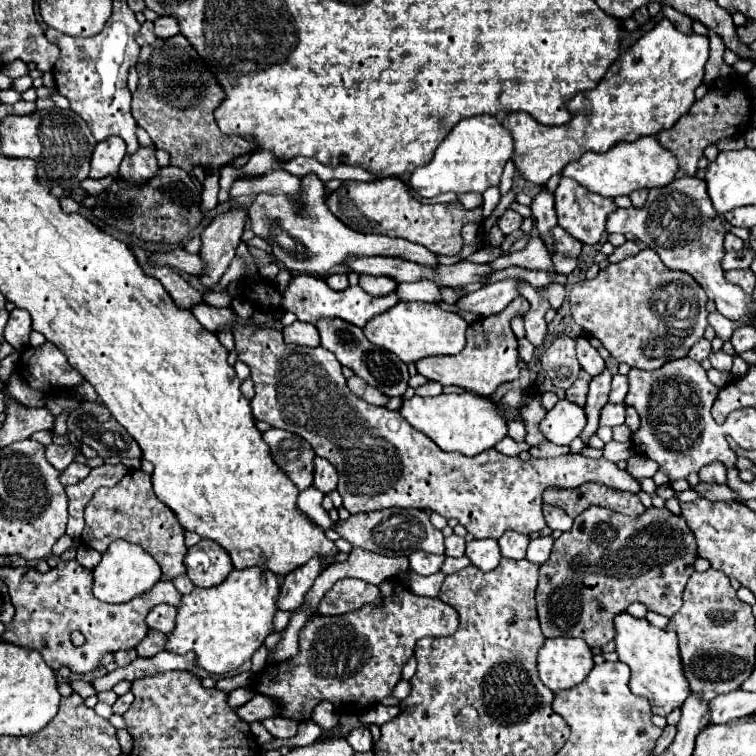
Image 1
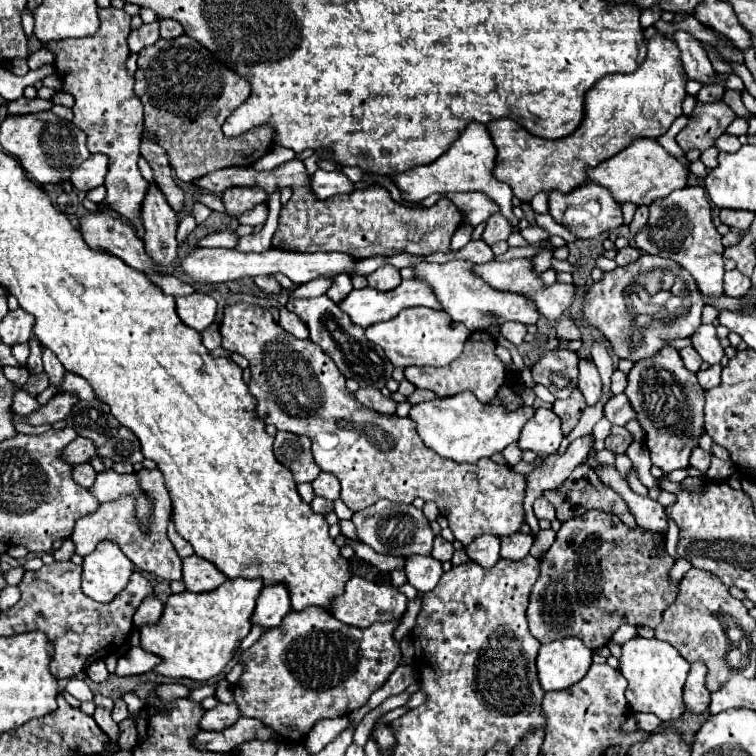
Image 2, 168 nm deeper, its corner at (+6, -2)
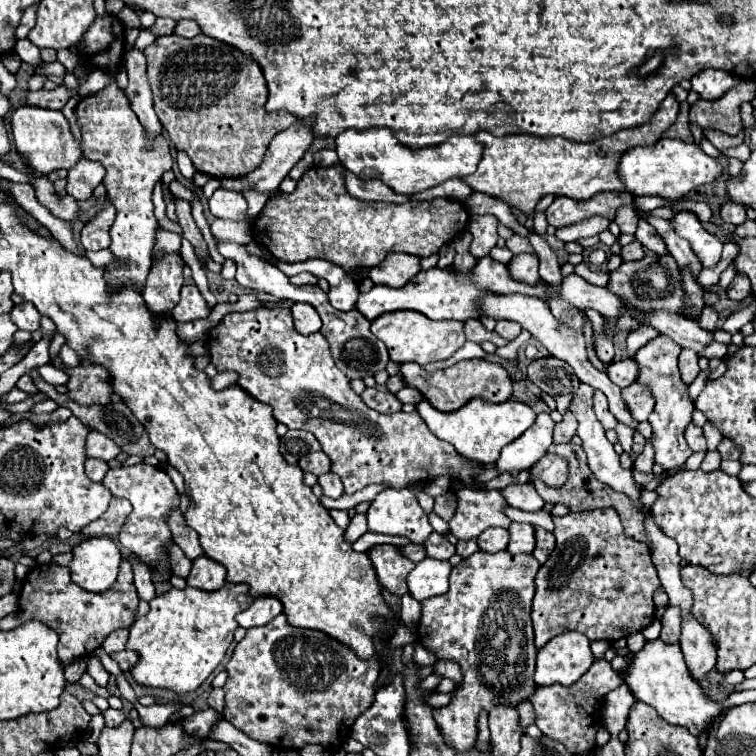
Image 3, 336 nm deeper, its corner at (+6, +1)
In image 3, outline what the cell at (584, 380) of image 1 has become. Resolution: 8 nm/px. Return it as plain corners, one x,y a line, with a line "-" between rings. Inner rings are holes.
567,411
567,413
563,415
563,421
559,421
559,423
555,425
553,441
555,441
555,443
569,443
571,437
575,435
575,429
577,429
577,421
575,421
573,413

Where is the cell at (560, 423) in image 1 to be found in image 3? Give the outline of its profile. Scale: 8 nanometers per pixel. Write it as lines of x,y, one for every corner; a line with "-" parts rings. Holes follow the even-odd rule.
539,413
533,427
529,427
529,431
521,435
521,439
515,439
513,443
501,449
501,457
497,459
497,469
501,473
529,469
547,453
549,445
553,445
553,427
555,421
551,419
551,415

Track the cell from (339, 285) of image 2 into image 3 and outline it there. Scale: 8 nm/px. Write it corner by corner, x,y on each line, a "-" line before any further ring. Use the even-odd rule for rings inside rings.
309,259
309,261
301,261
301,263
275,263
271,261
275,267
281,267
281,271
285,275
297,275
297,273
310,272
317,277
325,277
329,281
329,301
335,309
339,311
349,311
355,307
357,297
359,297
359,289
357,283
337,265
322,260

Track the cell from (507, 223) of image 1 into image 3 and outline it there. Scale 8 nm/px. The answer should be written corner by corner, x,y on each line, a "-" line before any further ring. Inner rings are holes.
471,215
469,231
473,235
473,243
469,251
475,257
485,257
491,247
495,247
499,235
497,235
499,221
495,215

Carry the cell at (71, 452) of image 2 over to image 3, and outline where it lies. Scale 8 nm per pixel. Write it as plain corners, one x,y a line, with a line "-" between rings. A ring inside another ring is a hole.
91,431
87,435
87,441
85,441
85,453
87,453
87,457
97,457
97,459
103,459
103,461
111,461
119,455
119,447
109,437
105,437
97,431

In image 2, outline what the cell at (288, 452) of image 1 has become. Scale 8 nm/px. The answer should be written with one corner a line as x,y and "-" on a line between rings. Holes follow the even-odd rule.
277,432
275,458
293,472
297,484
313,482
321,472
321,468
313,460
311,440
307,436
297,436
291,432

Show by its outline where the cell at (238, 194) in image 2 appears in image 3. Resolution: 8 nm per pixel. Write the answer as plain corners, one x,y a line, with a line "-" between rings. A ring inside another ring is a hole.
293,123
289,129
277,133
277,137
271,141
261,165
247,173
245,177
231,177
231,179
221,179
221,189
237,191
237,193
247,193
247,191
257,191
257,193
275,193
279,189
279,183
287,177
291,167
303,157
303,153
309,149
313,143
313,135
309,131
309,123

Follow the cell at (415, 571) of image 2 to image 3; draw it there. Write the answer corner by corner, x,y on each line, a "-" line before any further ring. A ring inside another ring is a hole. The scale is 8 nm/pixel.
425,557
415,565
415,569
407,575
407,585
409,593
417,599
423,601
427,597
435,597
447,591
449,587
449,573
451,565
449,561
437,561

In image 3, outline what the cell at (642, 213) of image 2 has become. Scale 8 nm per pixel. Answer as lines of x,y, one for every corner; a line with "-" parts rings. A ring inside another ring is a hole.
639,219
639,227
637,227
637,233
635,233
635,239
647,247
649,251
657,253
657,255
665,255
667,253
667,247
665,243
661,241
661,237
657,235
657,231
653,229
651,223
645,223
645,219

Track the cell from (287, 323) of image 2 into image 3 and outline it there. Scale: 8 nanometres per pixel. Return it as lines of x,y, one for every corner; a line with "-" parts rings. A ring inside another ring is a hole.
293,303
291,317
295,323
295,331
299,331
301,335
311,335
321,329
321,319
309,303

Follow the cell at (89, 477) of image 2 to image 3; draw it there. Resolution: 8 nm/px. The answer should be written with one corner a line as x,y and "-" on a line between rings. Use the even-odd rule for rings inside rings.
87,459
85,461
85,473
91,481
101,481
105,477
107,469
109,469
107,463
101,461
101,459

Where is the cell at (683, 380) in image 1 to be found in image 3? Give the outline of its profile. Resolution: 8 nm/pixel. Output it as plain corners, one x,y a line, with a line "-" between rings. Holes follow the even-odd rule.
659,335
657,339
653,339
645,347
641,347
635,355
635,361
639,365
637,383
649,387
649,391
655,397
655,409
649,415
649,423
653,427
651,445
655,449
655,463
659,463
665,471
681,467
691,457
689,445
685,441
685,427
691,423
695,403
687,393
687,385
681,383
681,375
679,375
679,367
677,367
679,353
681,353
681,347
673,339

